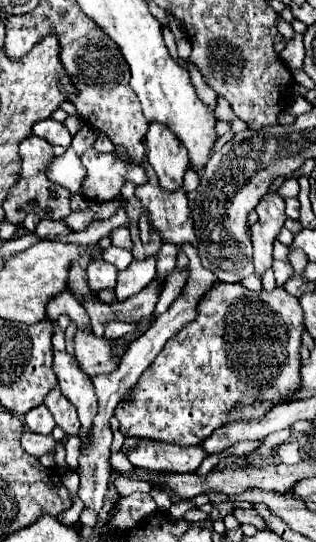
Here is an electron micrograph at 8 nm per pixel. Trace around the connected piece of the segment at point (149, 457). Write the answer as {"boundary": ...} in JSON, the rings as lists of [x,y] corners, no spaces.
{"boundary":[[[131,436],[125,438],[121,452],[127,454],[133,466],[149,472],[195,472],[205,460],[201,446],[179,446]]]}

